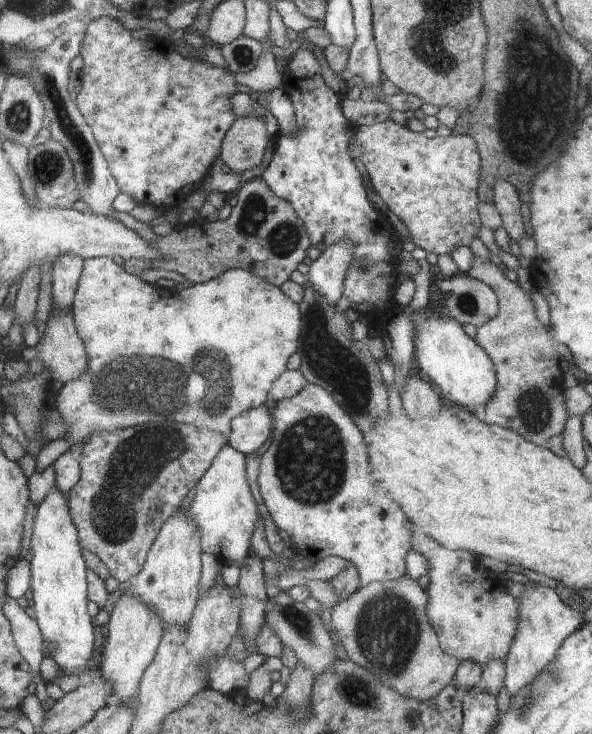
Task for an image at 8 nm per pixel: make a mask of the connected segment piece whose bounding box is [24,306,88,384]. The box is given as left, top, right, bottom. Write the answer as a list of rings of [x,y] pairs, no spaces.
[[[52,306],[50,318],[48,318],[48,330],[46,336],[41,336],[41,341],[35,346],[34,356],[32,352],[24,352],[27,362],[32,362],[32,358],[40,359],[45,366],[50,368],[52,378],[60,380],[63,384],[74,381],[80,374],[84,374],[88,366],[88,355],[86,343],[80,338],[75,327],[74,314],[72,310],[60,310]]]

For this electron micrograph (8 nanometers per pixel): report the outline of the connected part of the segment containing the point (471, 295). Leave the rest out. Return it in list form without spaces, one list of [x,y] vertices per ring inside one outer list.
[[[467,273],[441,278],[438,283],[452,319],[461,325],[484,326],[499,313],[499,297],[492,287]]]

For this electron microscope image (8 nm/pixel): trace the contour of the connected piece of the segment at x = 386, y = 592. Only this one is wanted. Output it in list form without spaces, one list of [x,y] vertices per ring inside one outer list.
[[[406,576],[395,581],[371,582],[370,585],[361,586],[352,593],[352,596],[337,602],[331,608],[330,628],[336,634],[336,640],[344,646],[348,658],[352,662],[364,666],[384,686],[390,686],[398,694],[416,698],[418,702],[434,698],[440,690],[452,682],[454,672],[457,671],[458,658],[443,650],[439,642],[438,634],[428,619],[428,605],[426,604],[426,592],[418,586],[418,581]]]

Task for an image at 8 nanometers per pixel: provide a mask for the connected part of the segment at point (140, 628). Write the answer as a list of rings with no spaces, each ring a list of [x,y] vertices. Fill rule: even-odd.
[[[123,592],[120,600],[114,604],[110,612],[108,637],[102,646],[102,659],[97,668],[97,676],[106,678],[112,684],[113,700],[128,704],[138,693],[140,680],[146,668],[152,664],[156,650],[162,640],[162,616],[148,608],[140,598],[132,598],[132,594]]]

